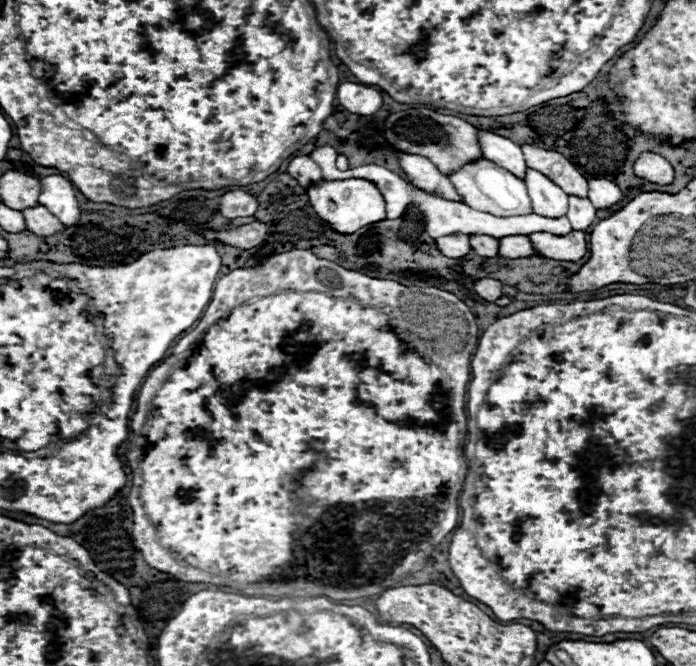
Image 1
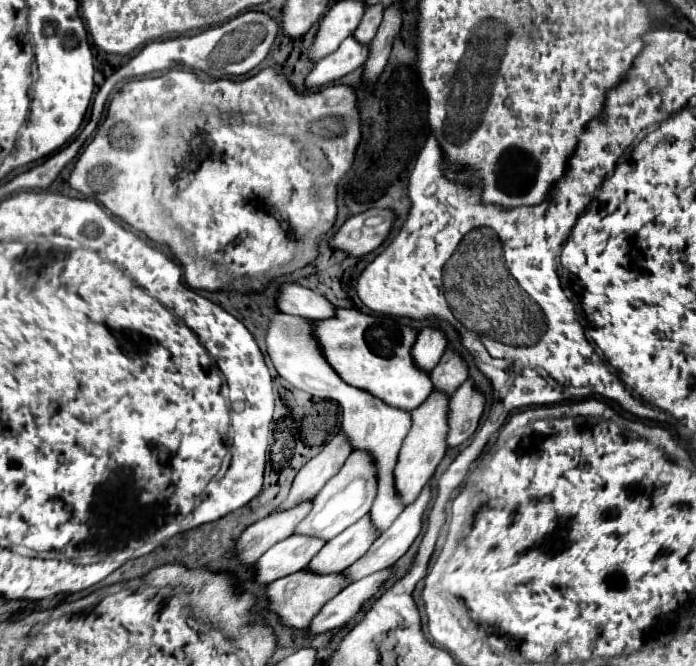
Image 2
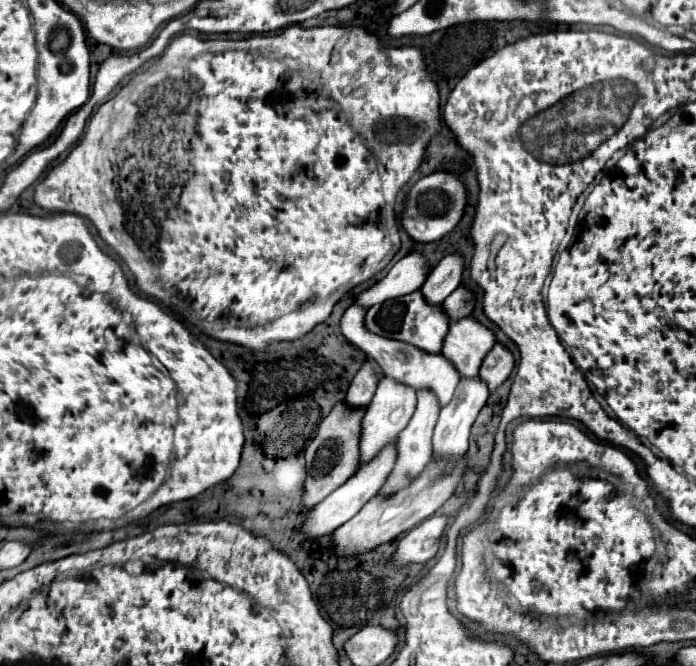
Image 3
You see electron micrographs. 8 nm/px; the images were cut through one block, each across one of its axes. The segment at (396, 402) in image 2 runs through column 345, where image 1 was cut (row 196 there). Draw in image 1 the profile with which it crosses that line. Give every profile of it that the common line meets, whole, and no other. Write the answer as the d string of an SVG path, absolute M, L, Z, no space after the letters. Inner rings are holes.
M350 178L350 180L334 180L334 182L322 182L320 186L310 186L308 188L308 198L310 206L322 218L332 230L342 232L342 234L354 234L366 224L374 224L386 218L386 208L382 202L382 196L378 194L378 188L360 178Z

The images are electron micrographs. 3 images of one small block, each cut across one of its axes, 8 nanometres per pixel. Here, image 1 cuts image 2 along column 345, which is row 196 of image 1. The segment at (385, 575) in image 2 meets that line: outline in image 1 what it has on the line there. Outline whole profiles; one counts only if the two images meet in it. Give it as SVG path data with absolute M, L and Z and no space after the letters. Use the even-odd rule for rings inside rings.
M592 178L592 180L588 180L588 186L590 186L588 188L588 198L592 200L592 204L596 208L610 208L624 198L622 190L610 180Z

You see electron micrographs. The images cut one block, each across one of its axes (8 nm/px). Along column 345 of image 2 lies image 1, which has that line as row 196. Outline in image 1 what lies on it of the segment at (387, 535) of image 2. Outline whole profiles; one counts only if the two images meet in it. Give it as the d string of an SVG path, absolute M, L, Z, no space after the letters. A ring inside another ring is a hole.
M570 196L570 208L566 218L570 218L570 224L574 230L588 230L596 220L596 208L588 198Z

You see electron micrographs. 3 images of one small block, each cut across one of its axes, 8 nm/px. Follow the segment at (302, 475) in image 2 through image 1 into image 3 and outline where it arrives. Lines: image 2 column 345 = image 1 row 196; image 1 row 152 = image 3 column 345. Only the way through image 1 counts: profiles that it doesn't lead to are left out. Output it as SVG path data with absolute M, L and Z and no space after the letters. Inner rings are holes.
M366 358L364 366L354 376L354 380L348 388L348 394L344 398L344 404L350 410L366 408L372 402L376 386L378 386L378 374L382 374L382 370L376 366L376 362L372 362L372 358Z

